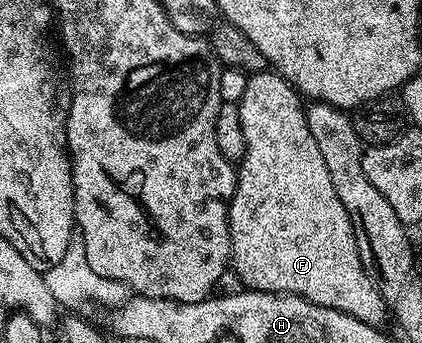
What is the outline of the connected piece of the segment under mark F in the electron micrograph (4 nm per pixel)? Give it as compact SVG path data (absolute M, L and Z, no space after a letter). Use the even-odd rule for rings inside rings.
M260 69L250 76L251 80L243 87L243 96L237 99L241 129L245 133L245 153L242 163L237 167L235 195L231 199L229 209L229 229L231 230L230 266L235 267L244 288L253 291L269 291L276 295L299 295L310 303L316 303L329 309L337 309L341 313L353 316L357 321L372 325L383 325L389 319L389 304L384 292L378 286L371 287L372 276L365 261L360 257L357 241L353 233L353 225L349 221L349 213L345 213L345 205L341 205L341 197L337 197L337 189L333 189L333 177L329 177L329 168L325 166L325 157L321 157L321 149L317 149L317 141L313 141L313 133L309 133L307 112L304 100L298 91L274 69Z

